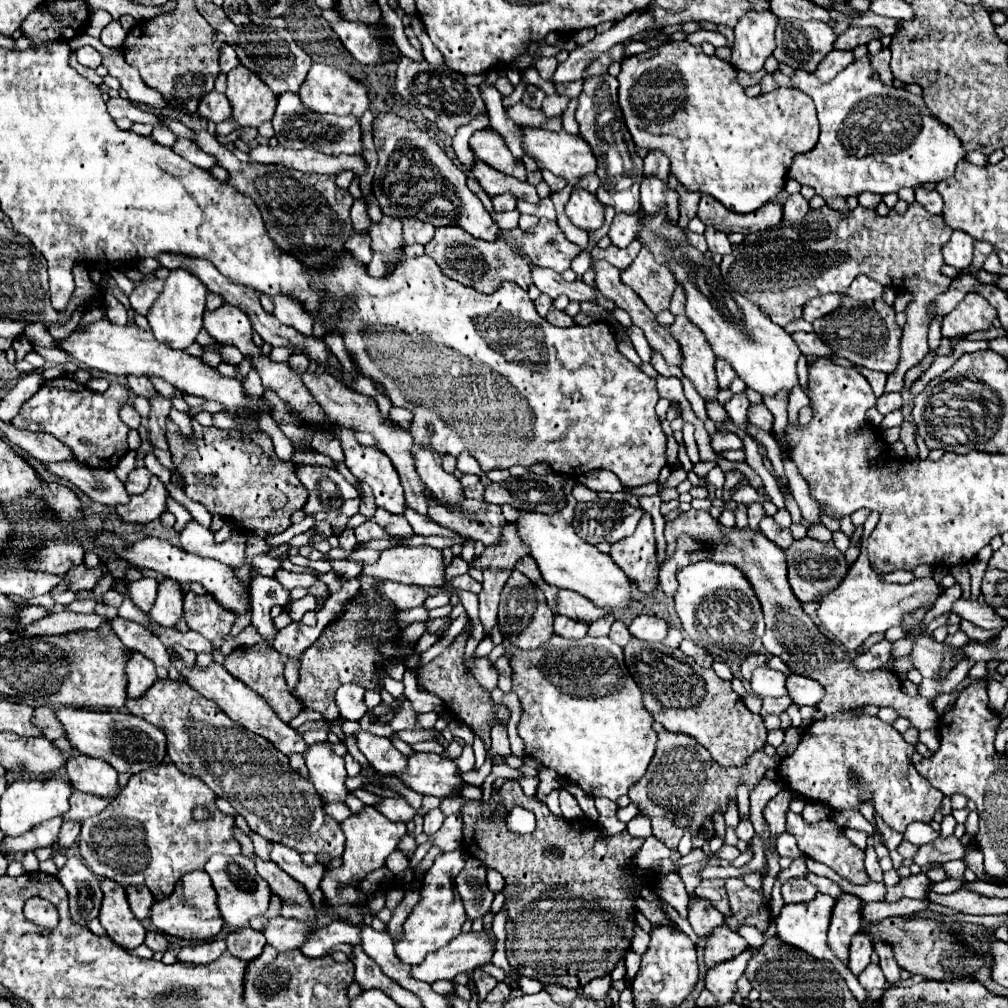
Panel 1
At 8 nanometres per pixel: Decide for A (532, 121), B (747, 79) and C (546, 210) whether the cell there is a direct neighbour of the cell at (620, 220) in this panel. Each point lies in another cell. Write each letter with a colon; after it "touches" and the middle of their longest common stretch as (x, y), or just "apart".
A: apart
B: apart
C: apart

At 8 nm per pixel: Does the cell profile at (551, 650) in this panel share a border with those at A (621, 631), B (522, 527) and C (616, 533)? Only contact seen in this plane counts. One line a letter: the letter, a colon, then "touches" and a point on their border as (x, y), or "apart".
A: touches (615, 642)
B: apart
C: apart

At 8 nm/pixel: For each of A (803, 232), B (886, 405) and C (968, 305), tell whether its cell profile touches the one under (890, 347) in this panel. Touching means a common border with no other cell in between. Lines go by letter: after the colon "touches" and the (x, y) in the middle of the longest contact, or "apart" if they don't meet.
A: touches (899, 353)
B: apart
C: apart

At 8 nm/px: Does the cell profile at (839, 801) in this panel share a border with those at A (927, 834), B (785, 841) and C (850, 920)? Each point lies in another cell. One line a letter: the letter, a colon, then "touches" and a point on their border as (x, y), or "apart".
A: touches (915, 821)
B: apart
C: apart

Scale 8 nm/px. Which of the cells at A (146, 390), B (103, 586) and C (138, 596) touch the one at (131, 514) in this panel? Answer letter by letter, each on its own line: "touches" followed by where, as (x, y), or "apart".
A: apart
B: apart
C: apart

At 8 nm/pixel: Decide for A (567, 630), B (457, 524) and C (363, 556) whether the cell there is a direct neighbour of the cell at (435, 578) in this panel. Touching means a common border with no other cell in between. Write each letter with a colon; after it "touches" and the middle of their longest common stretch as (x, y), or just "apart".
A: apart
B: apart
C: touches (375, 562)

